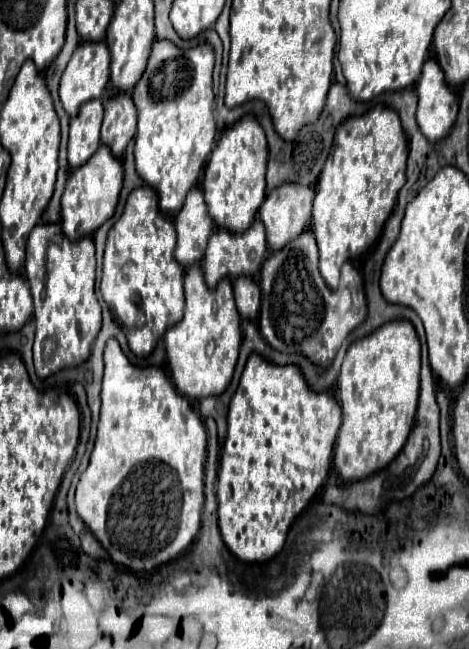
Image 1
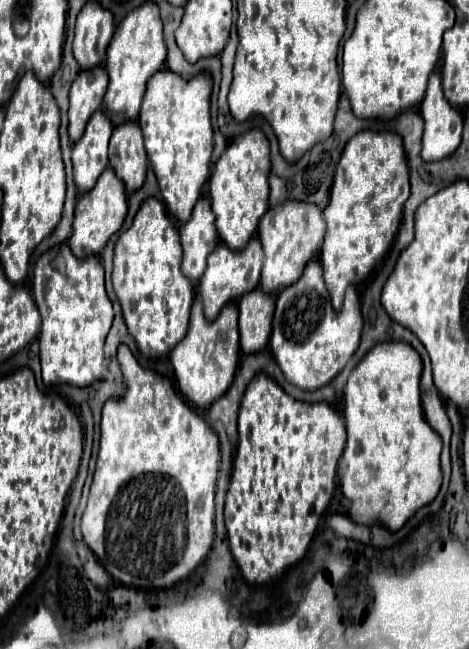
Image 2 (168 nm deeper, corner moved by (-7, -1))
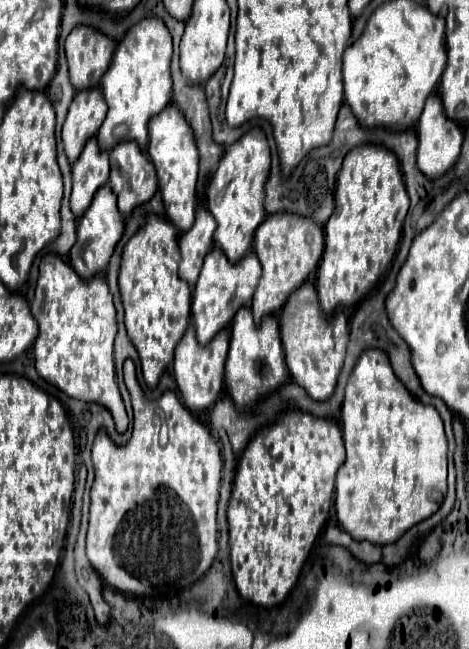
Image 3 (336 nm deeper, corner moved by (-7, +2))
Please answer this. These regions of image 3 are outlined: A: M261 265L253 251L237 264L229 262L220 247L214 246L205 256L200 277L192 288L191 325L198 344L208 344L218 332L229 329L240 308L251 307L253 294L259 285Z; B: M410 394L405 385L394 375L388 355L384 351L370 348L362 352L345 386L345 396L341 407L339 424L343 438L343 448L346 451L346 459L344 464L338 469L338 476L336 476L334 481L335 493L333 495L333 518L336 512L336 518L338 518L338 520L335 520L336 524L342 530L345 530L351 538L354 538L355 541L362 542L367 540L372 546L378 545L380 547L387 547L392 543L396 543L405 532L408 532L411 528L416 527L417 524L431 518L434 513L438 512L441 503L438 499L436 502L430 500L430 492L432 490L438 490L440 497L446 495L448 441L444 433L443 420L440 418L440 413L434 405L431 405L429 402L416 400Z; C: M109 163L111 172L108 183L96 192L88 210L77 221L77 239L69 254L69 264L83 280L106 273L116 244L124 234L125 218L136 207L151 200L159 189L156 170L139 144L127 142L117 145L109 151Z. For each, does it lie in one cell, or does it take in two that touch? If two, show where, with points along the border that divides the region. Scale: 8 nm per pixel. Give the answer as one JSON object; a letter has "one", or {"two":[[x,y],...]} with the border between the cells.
{"A":"one","B":"one","C":{"two":[[106,185],[114,194],[117,209],[125,217]]}}

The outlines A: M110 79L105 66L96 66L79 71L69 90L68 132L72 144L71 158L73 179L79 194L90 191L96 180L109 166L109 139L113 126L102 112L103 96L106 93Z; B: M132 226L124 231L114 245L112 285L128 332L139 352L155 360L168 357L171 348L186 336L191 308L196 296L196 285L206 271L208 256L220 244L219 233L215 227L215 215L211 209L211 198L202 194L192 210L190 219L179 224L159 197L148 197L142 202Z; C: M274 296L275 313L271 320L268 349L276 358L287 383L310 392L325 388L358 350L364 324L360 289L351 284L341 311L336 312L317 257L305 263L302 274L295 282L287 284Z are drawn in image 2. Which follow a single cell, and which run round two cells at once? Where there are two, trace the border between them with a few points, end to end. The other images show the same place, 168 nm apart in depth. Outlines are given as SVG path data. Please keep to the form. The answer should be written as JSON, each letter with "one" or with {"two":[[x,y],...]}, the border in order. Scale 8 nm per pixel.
{"A":{"two":[[101,108],[98,108],[89,117],[82,133],[73,142]]},"B":{"two":[[180,225],[178,227],[178,237],[182,251],[180,270],[195,285]]},"C":"one"}

